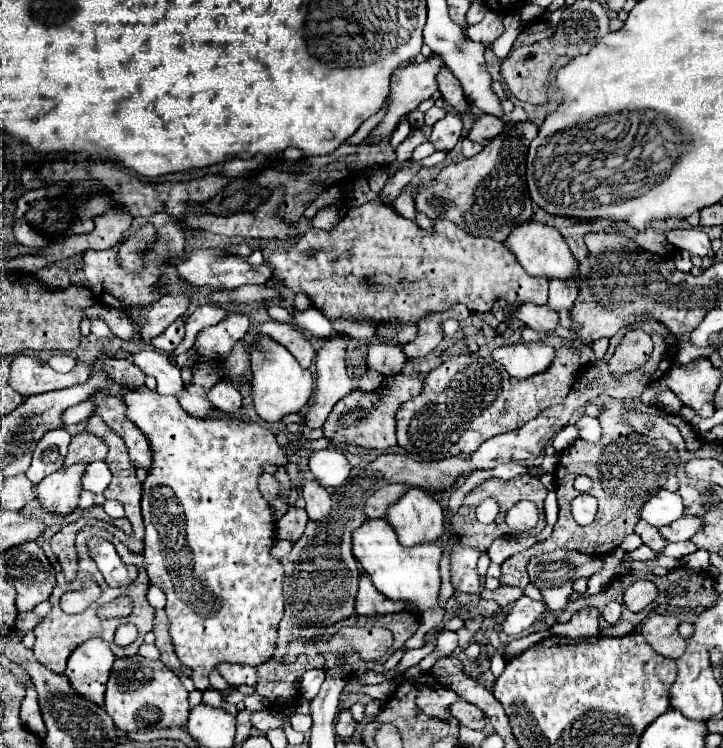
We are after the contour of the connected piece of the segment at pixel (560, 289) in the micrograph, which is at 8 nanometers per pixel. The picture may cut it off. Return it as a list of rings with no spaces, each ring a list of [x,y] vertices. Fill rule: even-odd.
[[[551,279],[549,281],[549,305],[559,309],[571,309],[577,299],[579,287],[577,283],[565,283],[565,279]]]

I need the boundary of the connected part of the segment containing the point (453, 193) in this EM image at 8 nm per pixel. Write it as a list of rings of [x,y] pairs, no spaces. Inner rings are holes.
[[[529,121],[509,123],[505,127],[505,131],[497,139],[493,139],[493,143],[485,145],[485,149],[479,155],[475,155],[471,159],[463,159],[461,163],[447,165],[445,169],[441,169],[441,173],[433,181],[421,183],[415,193],[415,209],[419,213],[427,215],[431,221],[449,219],[449,221],[457,223],[459,227],[463,227],[463,231],[469,235],[505,241],[507,235],[513,231],[513,227],[529,221],[533,215],[533,201],[529,197],[529,189],[527,189],[527,181],[525,181],[525,159],[527,159],[529,143],[535,137],[537,137],[537,131],[535,131],[533,123],[529,123]]]

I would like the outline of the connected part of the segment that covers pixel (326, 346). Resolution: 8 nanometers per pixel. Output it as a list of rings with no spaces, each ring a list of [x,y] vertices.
[[[337,333],[335,337],[331,337],[331,339],[327,339],[325,343],[323,343],[323,347],[317,351],[317,381],[315,381],[315,399],[313,399],[313,403],[307,407],[307,411],[305,411],[305,425],[309,427],[309,429],[317,429],[317,427],[323,427],[323,423],[325,423],[325,419],[327,419],[327,415],[331,413],[331,409],[333,409],[333,405],[339,401],[339,399],[343,399],[345,395],[349,395],[351,391],[355,391],[355,389],[361,389],[361,391],[365,391],[367,393],[375,391],[384,378],[383,375],[377,373],[373,370],[367,370],[360,377],[349,377],[349,373],[347,373],[347,341],[345,341],[345,337],[341,335],[341,333]]]

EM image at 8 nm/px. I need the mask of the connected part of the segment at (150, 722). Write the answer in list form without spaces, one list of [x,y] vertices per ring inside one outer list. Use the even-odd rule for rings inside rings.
[[[125,657],[117,659],[109,675],[107,693],[105,693],[105,711],[121,731],[153,731],[153,729],[171,729],[183,727],[187,723],[189,703],[187,689],[179,677],[165,667],[161,661],[145,657]]]

